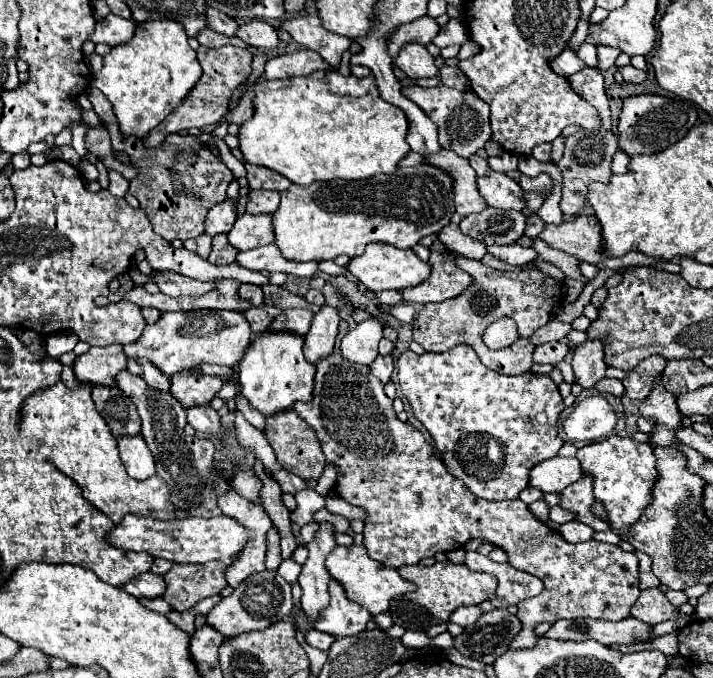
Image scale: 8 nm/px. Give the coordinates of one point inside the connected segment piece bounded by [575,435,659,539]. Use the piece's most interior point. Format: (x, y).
(623, 470)

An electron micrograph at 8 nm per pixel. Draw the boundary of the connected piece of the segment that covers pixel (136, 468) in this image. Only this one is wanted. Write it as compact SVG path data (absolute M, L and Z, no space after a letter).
M141 435L121 437L119 439L119 453L121 453L121 461L123 461L129 477L143 481L143 479L149 479L151 475L155 475L153 455Z

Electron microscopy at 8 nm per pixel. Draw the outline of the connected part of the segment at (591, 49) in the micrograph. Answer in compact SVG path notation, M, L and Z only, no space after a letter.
M583 43L583 45L579 47L577 55L579 55L579 59L585 61L589 67L597 67L597 49L595 49L595 45Z

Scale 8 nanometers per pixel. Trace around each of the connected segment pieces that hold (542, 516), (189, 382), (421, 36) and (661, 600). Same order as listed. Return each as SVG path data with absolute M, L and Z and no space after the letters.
M543 499L535 501L533 505L529 505L529 509L531 509L531 513L533 513L533 515L535 515L539 521L547 523L547 517L549 517L549 507L547 507L547 503L545 503Z
M197 369L179 371L171 377L171 395L185 407L209 405L209 401L221 391L223 379L205 375Z
M429 15L413 21L413 23L401 25L401 27L395 31L395 35L391 37L391 41L389 41L389 55L395 57L397 51L399 51L405 43L411 43L411 41L413 41L413 43L419 43L419 45L429 45L429 43L433 41L433 37L439 33L439 29L441 29L441 27L437 25L437 21L435 21L433 17L429 17Z
M647 589L647 591L641 591L637 603L631 607L631 615L637 617L643 623L655 625L655 623L661 623L661 621L677 619L679 609L675 609L667 601L667 597L661 589Z

